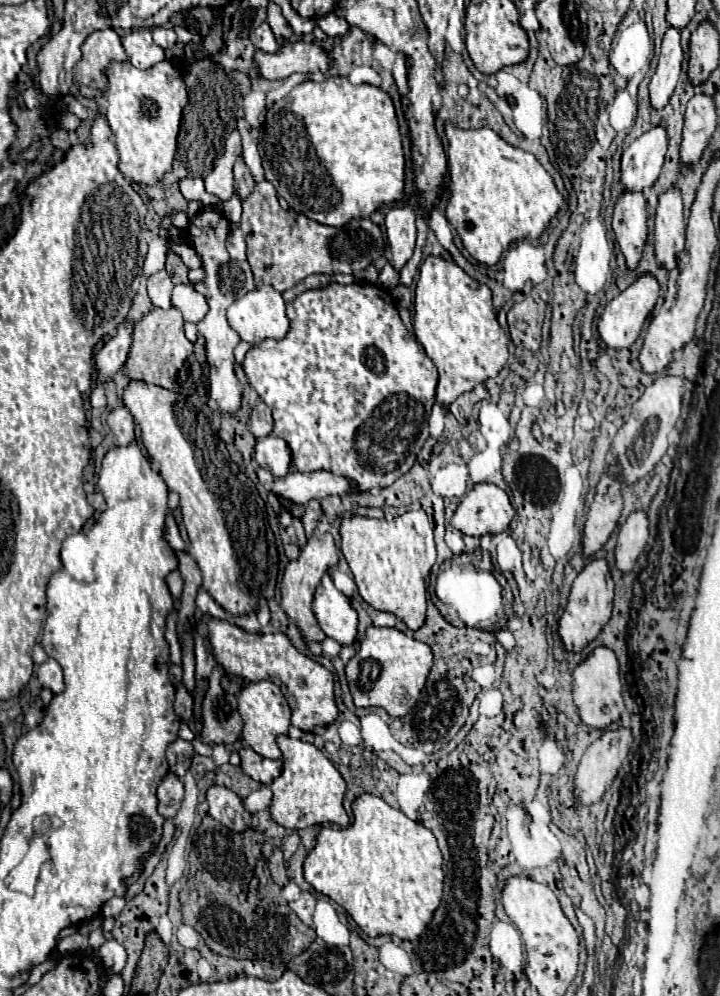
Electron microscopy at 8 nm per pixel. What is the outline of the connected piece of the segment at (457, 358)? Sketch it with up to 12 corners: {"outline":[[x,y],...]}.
{"outline":[[455,262],[419,268],[413,332],[437,400],[507,364],[491,290]]}

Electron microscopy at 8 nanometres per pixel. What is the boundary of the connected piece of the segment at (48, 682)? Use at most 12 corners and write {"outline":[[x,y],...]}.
{"outline":[[55,658],[37,670],[43,688],[59,694],[65,688],[63,670]]}

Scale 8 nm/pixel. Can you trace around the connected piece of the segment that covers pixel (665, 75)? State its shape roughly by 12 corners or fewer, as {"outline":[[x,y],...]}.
{"outline":[[679,30],[663,36],[649,84],[651,106],[669,104],[681,74]]}

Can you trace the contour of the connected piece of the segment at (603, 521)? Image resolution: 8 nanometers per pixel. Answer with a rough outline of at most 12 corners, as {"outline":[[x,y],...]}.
{"outline":[[603,474],[583,530],[583,554],[599,552],[621,516],[621,484]]}

